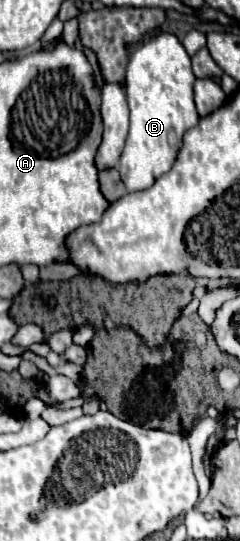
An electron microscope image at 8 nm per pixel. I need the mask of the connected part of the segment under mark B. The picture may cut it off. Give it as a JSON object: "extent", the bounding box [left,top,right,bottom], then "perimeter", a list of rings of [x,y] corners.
{"extent":[118,35,200,193],"perimeter":[[[152,35],[132,51],[124,83],[130,107],[130,133],[118,163],[128,193],[152,187],[160,175],[172,169],[182,147],[184,131],[192,129],[200,119],[194,105],[194,81],[196,77],[190,67],[190,55],[184,51],[176,35]]]}

